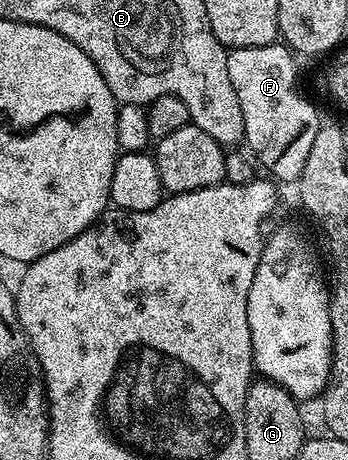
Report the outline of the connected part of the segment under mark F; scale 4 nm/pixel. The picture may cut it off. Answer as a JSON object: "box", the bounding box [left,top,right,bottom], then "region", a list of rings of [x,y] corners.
{"box":[226,43,320,182],"region":[[[275,43],[230,49],[226,58],[228,79],[232,79],[236,99],[240,99],[240,111],[244,111],[244,141],[247,146],[250,144],[253,160],[261,168],[263,165],[275,182],[297,182],[304,163],[308,163],[308,151],[312,151],[320,118],[317,107],[298,90],[295,54],[285,44]]]}

